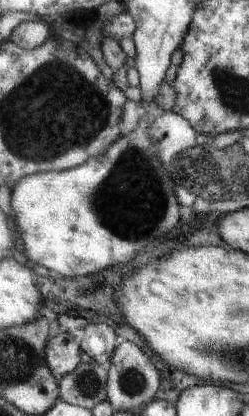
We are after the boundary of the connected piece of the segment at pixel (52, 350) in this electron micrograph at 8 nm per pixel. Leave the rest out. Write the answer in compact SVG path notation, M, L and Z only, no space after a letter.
M67 330L50 338L46 347L46 358L53 373L61 380L69 372L76 370L82 362L81 344Z

